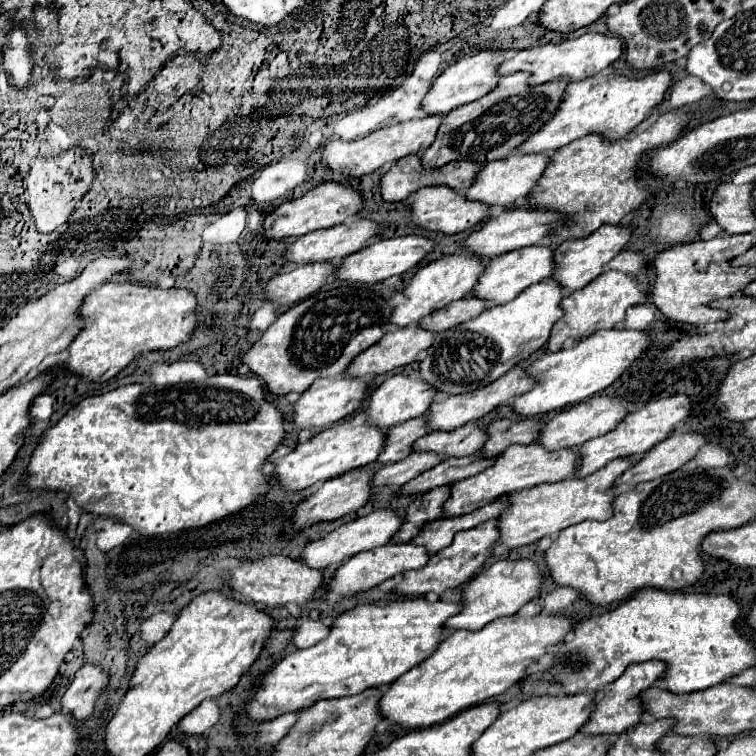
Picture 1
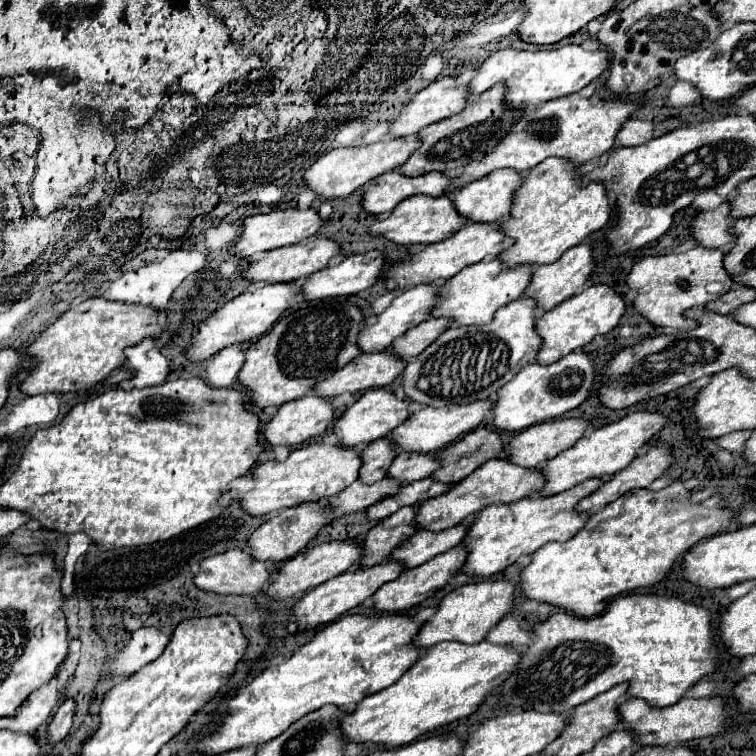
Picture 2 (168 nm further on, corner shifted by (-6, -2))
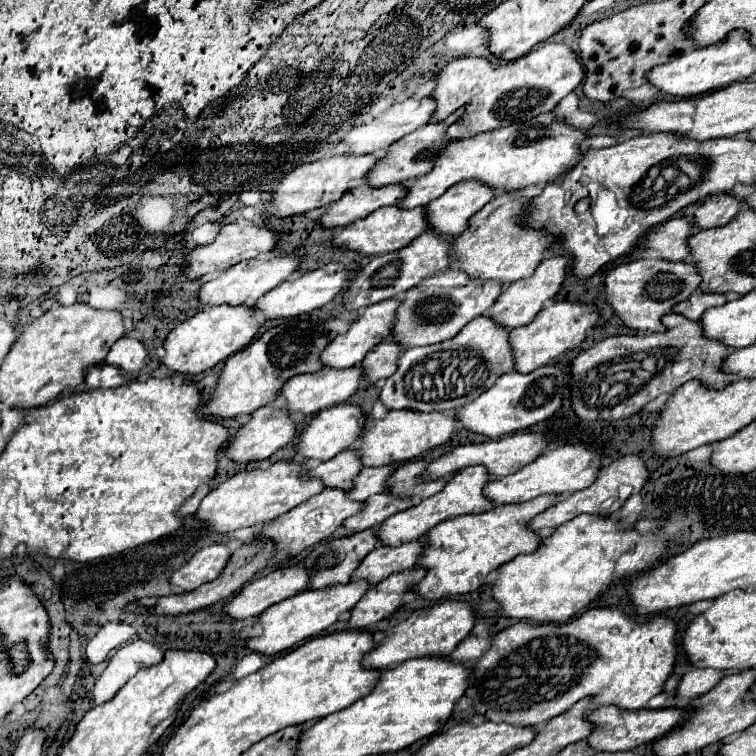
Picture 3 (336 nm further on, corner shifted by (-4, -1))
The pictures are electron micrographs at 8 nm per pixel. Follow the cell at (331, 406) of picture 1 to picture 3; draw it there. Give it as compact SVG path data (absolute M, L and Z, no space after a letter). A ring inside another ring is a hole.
M263 406L263 408L255 410L251 414L251 420L245 426L241 426L241 430L235 434L235 438L231 438L227 442L225 456L239 464L253 462L253 460L261 462L261 460L267 460L271 454L275 454L285 444L289 444L293 438L295 438L295 424L293 424L291 416L279 406Z

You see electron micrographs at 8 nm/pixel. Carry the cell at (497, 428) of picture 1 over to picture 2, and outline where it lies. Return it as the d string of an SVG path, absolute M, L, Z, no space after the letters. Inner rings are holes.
M479 427L439 453L441 467L431 475L443 483L459 483L491 457L503 457L505 441L499 431Z

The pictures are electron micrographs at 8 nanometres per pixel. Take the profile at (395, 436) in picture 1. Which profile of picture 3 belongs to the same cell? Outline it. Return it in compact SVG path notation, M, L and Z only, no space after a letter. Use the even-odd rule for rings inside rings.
M345 450L337 456L333 456L327 462L321 462L317 468L309 470L305 478L319 478L327 488L339 488L349 490L351 480L361 472L363 464L355 450Z

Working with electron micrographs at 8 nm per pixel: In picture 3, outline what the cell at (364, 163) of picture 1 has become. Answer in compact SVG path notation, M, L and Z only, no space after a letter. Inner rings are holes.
M345 154L345 156L321 158L317 162L297 166L275 188L273 200L271 200L271 204L273 204L271 214L277 216L277 218L287 218L287 216L303 214L303 212L309 212L309 210L315 210L315 208L321 208L321 206L327 206L327 204L339 200L347 192L349 182L365 178L367 172L375 166L377 160L379 158L375 154L367 154L367 156L351 156L351 154Z

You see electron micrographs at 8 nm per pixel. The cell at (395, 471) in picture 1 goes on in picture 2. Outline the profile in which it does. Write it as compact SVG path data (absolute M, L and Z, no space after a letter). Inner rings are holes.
M385 477L385 479L381 479L373 485L365 485L361 479L357 479L345 491L331 497L329 507L335 511L335 515L363 511L369 505L373 505L373 503L385 499L385 497L391 497L393 493L399 493L401 487L403 485L393 477Z

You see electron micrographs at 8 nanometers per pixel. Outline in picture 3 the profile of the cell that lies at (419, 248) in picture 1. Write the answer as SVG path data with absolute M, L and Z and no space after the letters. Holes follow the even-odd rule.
M331 262L325 264L323 268L317 268L313 272L305 272L295 280L287 280L279 286L275 286L271 292L267 292L265 296L261 296L253 308L255 312L261 312L265 320L277 320L277 318L295 318L301 314L309 314L311 310L317 310L321 306L325 306L327 302L331 302L349 282L347 270L341 268L339 262Z

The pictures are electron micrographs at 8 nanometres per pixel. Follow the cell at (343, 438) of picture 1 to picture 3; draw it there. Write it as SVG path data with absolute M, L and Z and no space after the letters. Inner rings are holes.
M277 462L271 464L267 470L257 468L253 472L237 474L225 480L223 484L219 484L209 496L201 500L195 518L203 520L211 532L219 532L219 534L231 534L233 530L245 526L267 524L323 490L323 484L319 480L315 478L303 480L301 478L303 474L305 470L299 464L291 464L291 462Z

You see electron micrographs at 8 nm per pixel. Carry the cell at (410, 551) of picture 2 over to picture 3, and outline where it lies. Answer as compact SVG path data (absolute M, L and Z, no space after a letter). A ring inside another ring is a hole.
M421 542L401 544L397 548L381 546L371 550L357 570L351 574L351 580L367 580L367 584L377 584L393 572L403 572L413 568L415 560L421 554Z

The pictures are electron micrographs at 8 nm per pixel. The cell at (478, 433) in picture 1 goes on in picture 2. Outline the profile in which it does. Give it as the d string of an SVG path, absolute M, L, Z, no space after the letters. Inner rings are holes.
M399 453L387 471L387 477L395 477L401 483L425 479L437 469L437 453Z

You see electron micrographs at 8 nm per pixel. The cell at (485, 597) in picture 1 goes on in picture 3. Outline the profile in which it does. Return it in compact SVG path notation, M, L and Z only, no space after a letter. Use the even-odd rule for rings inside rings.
M441 600L441 602L433 604L431 608L415 610L407 620L395 624L389 630L389 634L371 652L367 652L367 656L363 656L363 668L387 670L387 668L401 664L403 660L411 660L411 658L447 656L471 632L473 624L475 624L475 610L467 602Z

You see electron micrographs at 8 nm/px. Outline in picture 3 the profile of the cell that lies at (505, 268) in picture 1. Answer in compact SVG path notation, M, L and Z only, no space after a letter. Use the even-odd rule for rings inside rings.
M445 268L443 272L429 276L427 280L419 282L415 288L407 290L401 306L397 308L395 314L397 320L391 326L391 338L399 340L399 344L403 344L405 350L413 346L429 346L441 340L449 340L457 336L457 332L473 318L485 314L487 308L495 304L501 290L503 286L495 280L479 282L479 280L471 280L461 270Z

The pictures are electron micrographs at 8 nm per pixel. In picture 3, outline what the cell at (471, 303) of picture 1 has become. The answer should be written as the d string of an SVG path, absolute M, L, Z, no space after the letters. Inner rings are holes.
M391 340L377 344L365 358L363 358L363 380L365 384L373 386L377 380L389 378L397 370L397 358L403 354L403 348Z

